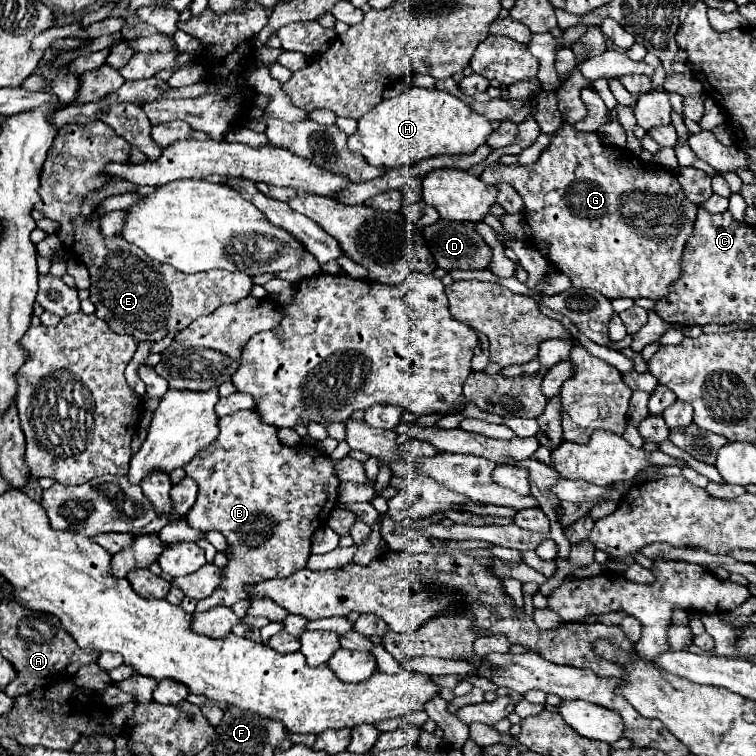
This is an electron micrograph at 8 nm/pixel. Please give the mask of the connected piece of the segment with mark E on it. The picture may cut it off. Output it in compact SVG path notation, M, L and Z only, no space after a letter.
M100 120L88 124L70 124L58 130L54 144L40 176L38 210L60 222L58 236L72 258L86 264L90 270L90 302L96 306L96 316L106 320L118 334L128 334L136 342L162 340L168 330L182 330L196 318L214 312L222 304L238 302L252 290L252 278L243 272L210 270L184 274L168 264L154 262L138 246L128 244L122 236L104 238L98 228L98 212L90 220L80 216L80 206L86 194L100 190L106 184L102 168L110 162L128 162L130 144L120 138L110 126Z

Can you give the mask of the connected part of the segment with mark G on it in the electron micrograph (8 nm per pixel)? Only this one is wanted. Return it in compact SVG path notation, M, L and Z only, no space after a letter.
M568 122L552 136L550 146L534 164L490 164L482 176L486 184L510 184L524 200L526 224L532 230L528 246L542 252L558 272L572 280L574 288L592 288L608 300L650 298L660 300L670 284L680 278L680 258L694 230L698 204L690 202L674 172L654 162L640 160L626 148L608 146L596 132L578 132Z

